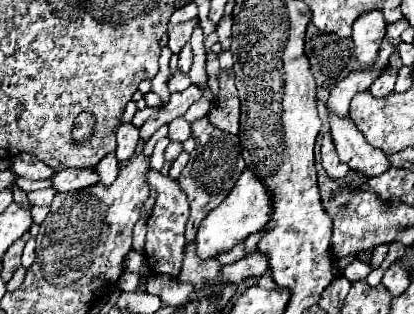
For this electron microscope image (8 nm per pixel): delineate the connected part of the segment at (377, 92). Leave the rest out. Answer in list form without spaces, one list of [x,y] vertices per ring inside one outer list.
[[[386,67],[384,73],[370,85],[370,93],[374,97],[384,97],[394,89],[394,83],[396,83],[396,69]]]

